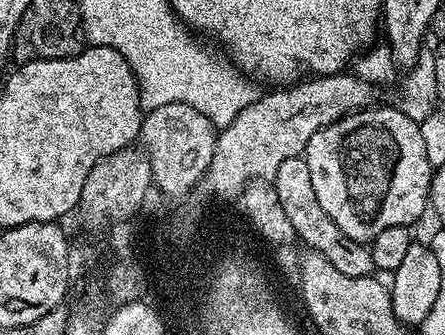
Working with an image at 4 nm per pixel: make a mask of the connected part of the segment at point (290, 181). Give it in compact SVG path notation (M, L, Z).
M305 156L284 159L284 163L280 163L280 171L276 171L272 179L272 184L285 214L292 221L295 238L299 242L302 240L307 250L322 253L324 259L328 259L328 263L332 263L336 271L344 271L344 275L369 277L375 272L369 248L361 241L348 239L348 235L344 235L344 231L340 231L340 227L336 227L332 219L328 219L328 211L320 207L320 199L316 199L316 190L312 187L312 175L308 171Z

